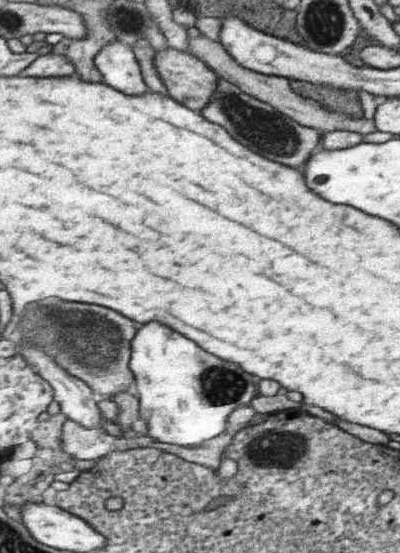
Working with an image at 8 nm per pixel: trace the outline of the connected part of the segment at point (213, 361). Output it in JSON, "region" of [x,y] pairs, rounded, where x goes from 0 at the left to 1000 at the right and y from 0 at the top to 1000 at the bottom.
{"region":[[[395,580],[355,586],[328,631],[325,665],[338,676],[335,709],[353,725],[350,758],[363,758],[373,772],[365,788],[408,801],[483,808],[558,783],[568,750],[598,732],[623,732],[655,687],[630,675],[613,675],[588,656],[558,653],[558,647],[510,633],[478,611]]]}

